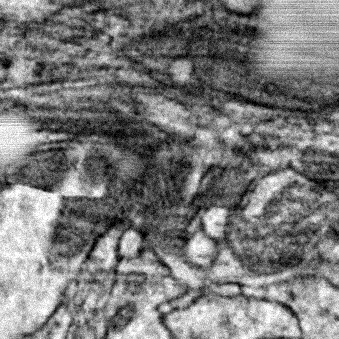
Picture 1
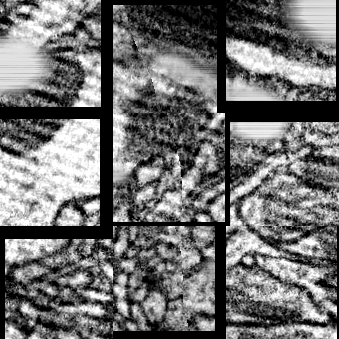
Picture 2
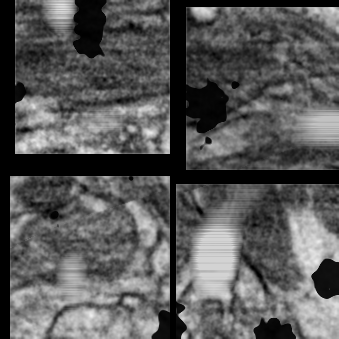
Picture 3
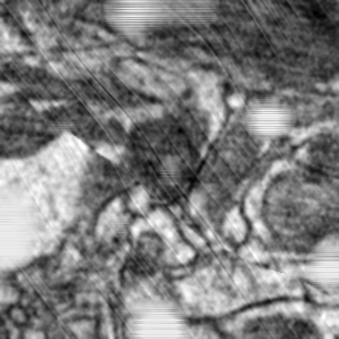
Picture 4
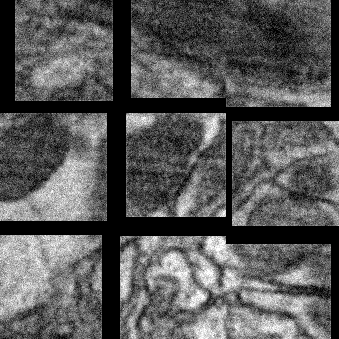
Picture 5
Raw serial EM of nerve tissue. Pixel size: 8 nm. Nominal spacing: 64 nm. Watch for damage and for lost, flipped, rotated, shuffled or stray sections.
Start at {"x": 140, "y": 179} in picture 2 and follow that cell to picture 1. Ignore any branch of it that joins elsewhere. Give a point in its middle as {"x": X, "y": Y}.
{"x": 128, "y": 248}

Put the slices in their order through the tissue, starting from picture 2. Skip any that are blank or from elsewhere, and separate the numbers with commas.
2, 5, 4, 3, 1

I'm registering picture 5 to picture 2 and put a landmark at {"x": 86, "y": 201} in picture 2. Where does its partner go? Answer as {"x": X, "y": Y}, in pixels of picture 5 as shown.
{"x": 81, "y": 257}

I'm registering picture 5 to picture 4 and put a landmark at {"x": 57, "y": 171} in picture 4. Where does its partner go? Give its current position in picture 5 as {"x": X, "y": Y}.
{"x": 52, "y": 209}

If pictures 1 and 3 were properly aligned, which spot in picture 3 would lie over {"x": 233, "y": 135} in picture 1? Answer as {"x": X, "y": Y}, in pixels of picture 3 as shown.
{"x": 145, "y": 136}

